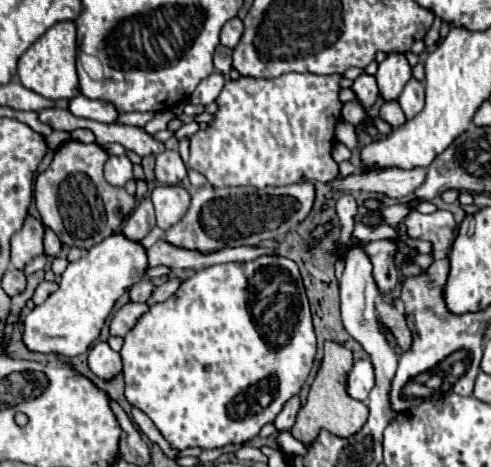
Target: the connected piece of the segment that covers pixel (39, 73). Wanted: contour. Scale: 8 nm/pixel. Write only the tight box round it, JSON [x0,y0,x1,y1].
[18,22,80,100]

